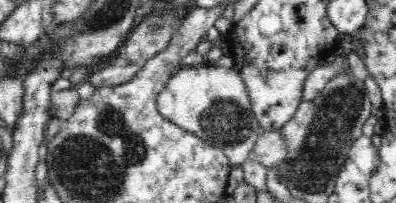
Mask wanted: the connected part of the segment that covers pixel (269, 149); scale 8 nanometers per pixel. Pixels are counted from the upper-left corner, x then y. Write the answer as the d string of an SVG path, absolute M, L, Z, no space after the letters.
M266 131L257 139L247 159L271 169L286 160L286 141L278 131Z

